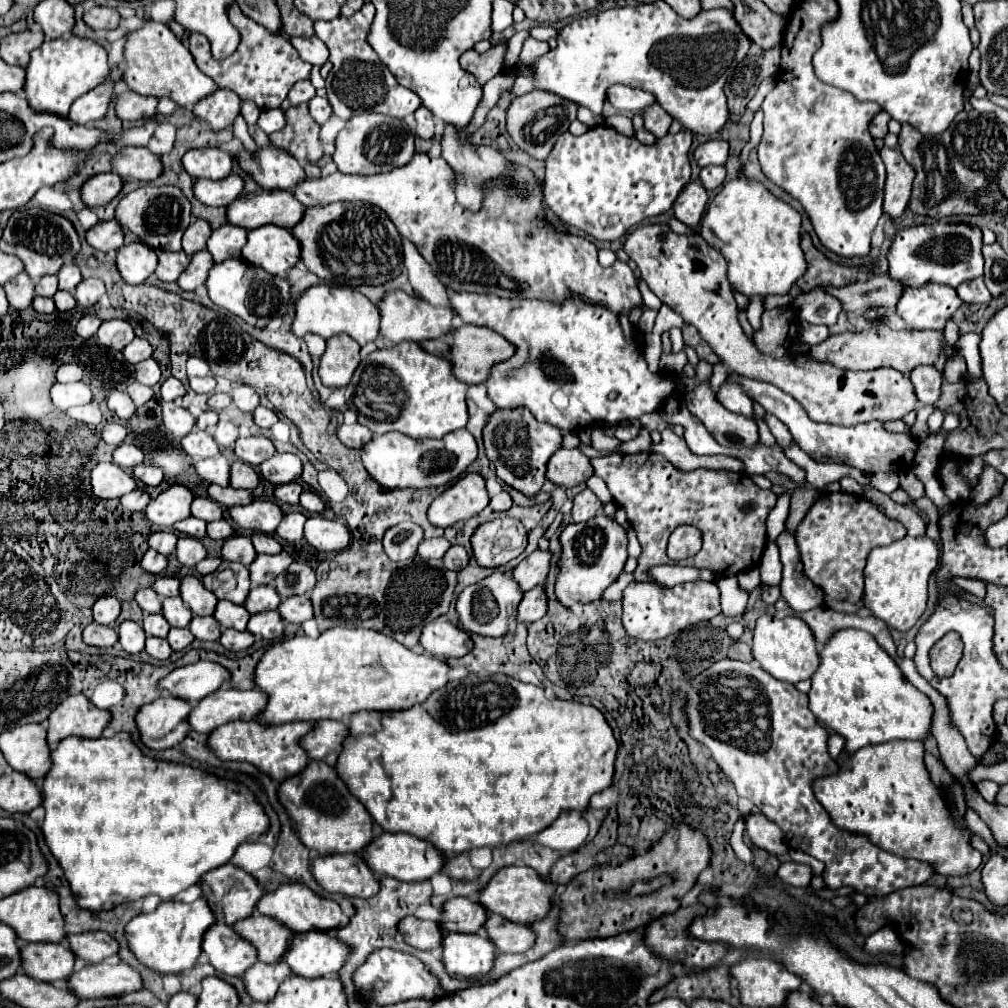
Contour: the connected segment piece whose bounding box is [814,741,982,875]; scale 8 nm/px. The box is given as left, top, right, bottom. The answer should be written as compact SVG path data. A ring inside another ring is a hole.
M890 741L880 745L862 747L854 755L840 753L838 759L840 771L814 783L816 799L830 813L832 821L846 831L868 835L872 843L878 843L880 849L894 853L898 857L912 857L934 865L936 873L942 875L966 875L980 867L982 855L972 849L968 833L952 823L948 817L948 799L942 789L938 789L924 767L924 745L920 741Z

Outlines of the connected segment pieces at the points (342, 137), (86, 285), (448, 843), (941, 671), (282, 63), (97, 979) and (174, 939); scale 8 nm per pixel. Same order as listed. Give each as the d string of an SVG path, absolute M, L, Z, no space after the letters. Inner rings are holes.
M362 113L352 117L346 127L336 137L334 163L342 173L356 175L374 175L388 173L394 167L406 165L414 155L414 133L402 119L378 115L378 113Z
M88 277L88 279L82 279L80 285L76 287L76 301L80 307L84 309L90 309L92 305L98 303L98 299L106 293L106 287L104 287L104 281L102 279L96 279L96 277Z
M470 673L460 681L450 681L446 687L434 691L424 703L418 703L406 711L358 711L350 721L350 737L344 741L344 751L338 757L336 771L352 791L360 799L360 803L368 809L374 823L382 827L382 831L390 833L412 833L420 839L436 845L444 855L458 855L476 847L502 847L514 841L522 841L544 831L562 811L586 811L590 797L600 793L612 785L614 777L614 761L616 761L618 741L606 721L606 717L592 705L578 703L574 699L548 699L540 685L522 683L514 677L506 677L504 673L494 675L490 681L480 683L480 677Z
M946 633L934 647L930 649L930 663L936 675L948 677L954 673L956 663L960 661L963 653L963 642L958 633Z
M230 5L230 21L234 23L236 29L240 29L240 35L242 35L242 41L238 45L238 49L222 59L222 61L216 61L212 55L210 55L210 45L206 43L206 37L200 37L198 33L192 33L188 37L188 47L198 63L198 67L210 75L218 87L222 89L230 89L234 91L242 101L254 101L260 109L272 109L272 107L280 107L282 101L286 99L290 87L300 81L300 79L308 79L310 77L310 69L312 65L302 61L298 51L294 51L294 47L290 45L288 37L284 37L282 33L274 35L270 31L266 31L262 25L258 25L256 21L252 21L250 17L246 17L238 5Z
M118 961L116 965L110 963L88 963L80 967L76 973L70 975L66 987L74 991L80 999L100 999L100 997L122 997L126 993L134 993L144 989L142 975Z
M200 897L194 903L164 901L154 911L136 915L126 925L126 939L130 949L144 965L160 973L180 973L196 965L202 953L202 935L210 929L210 925L214 925L214 921L216 915L210 911L206 897Z

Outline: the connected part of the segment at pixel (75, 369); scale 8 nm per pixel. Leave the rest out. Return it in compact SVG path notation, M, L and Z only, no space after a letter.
M68 363L68 365L60 365L60 369L56 371L56 379L58 383L74 383L74 381L82 381L84 379L84 369L76 363Z

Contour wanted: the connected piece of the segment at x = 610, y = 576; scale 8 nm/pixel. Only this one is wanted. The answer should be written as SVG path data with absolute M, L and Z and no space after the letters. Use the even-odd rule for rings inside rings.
M596 515L586 523L570 523L560 535L562 557L560 573L556 579L556 597L562 605L590 603L602 597L602 591L612 585L624 569L628 559L628 539L622 525L606 515Z

